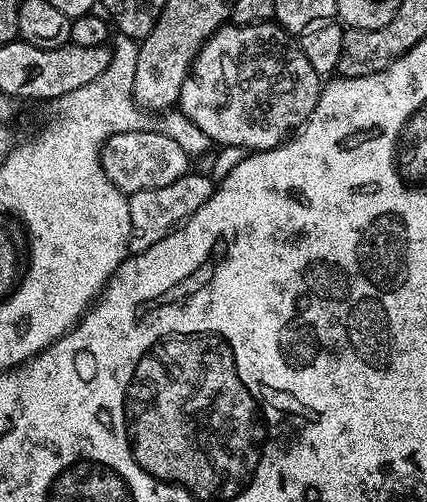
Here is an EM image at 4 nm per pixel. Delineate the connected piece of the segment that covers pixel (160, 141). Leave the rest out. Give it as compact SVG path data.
M156 130L120 132L107 138L101 147L101 165L107 178L118 190L126 194L139 190L155 190L155 186L167 186L190 171L191 157L175 138Z

